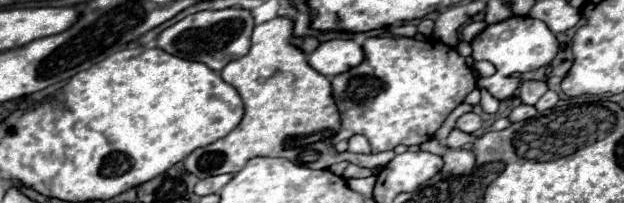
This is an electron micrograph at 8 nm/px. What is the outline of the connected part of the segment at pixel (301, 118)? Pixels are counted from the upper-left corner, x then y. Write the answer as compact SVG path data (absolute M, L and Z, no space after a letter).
M274 17L254 27L252 47L240 57L232 59L222 71L222 79L236 87L244 101L244 117L236 129L226 137L194 149L184 167L196 177L212 177L222 173L238 173L252 157L286 157L296 165L310 169L328 169L338 161L350 161L360 167L386 165L394 151L384 151L380 157L338 153L332 137L340 129L340 113L332 99L330 79L308 65L306 53L290 43L294 21L288 17Z

